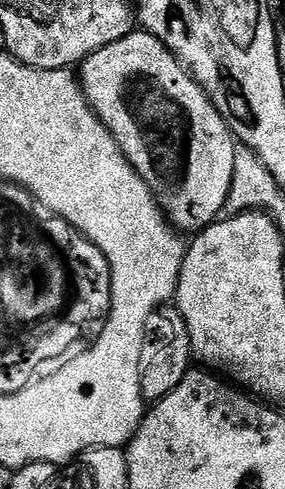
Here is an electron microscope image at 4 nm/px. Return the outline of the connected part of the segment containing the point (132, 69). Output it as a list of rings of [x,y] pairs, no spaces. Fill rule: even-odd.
[[[132,30],[125,38],[88,56],[78,69],[77,76],[91,109],[113,134],[128,162],[150,186],[163,215],[175,229],[183,234],[198,234],[224,215],[229,190],[233,186],[237,141],[202,86],[156,36]]]

